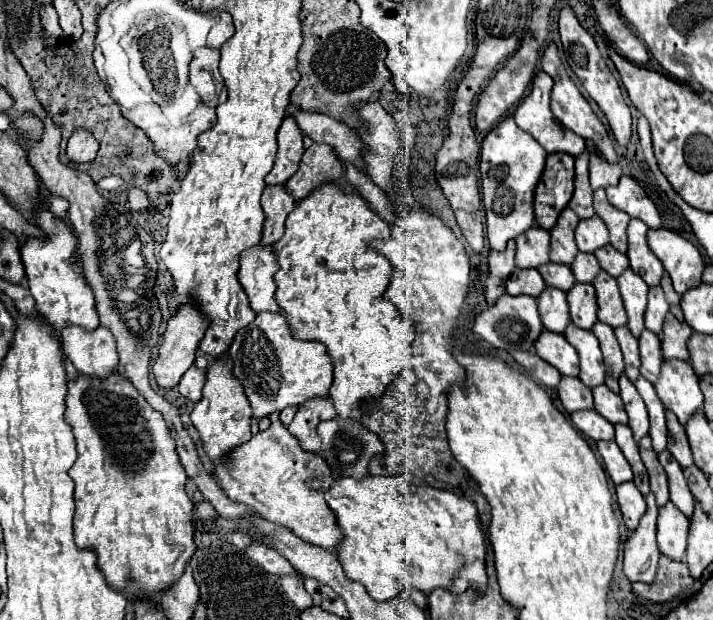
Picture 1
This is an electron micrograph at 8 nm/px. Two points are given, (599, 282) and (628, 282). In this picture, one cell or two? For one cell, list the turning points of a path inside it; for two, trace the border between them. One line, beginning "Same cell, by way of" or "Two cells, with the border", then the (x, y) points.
Two cells, with the border (616, 277), (618, 288), (620, 291), (620, 296), (622, 297), (624, 308), (626, 309), (626, 314), (628, 317), (627, 325)

